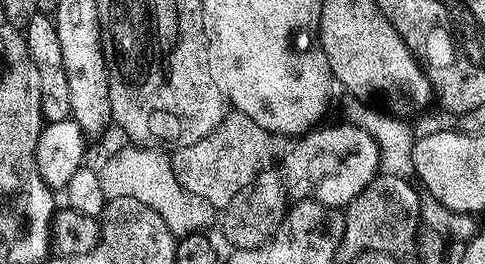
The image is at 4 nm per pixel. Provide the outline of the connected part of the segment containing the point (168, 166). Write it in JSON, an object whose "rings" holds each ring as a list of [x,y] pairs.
{"rings":[[[134,148],[131,154],[126,150],[118,150],[103,166],[99,165],[97,171],[107,200],[116,196],[132,196],[140,200],[140,204],[148,204],[148,208],[155,210],[160,220],[168,224],[177,239],[209,231],[213,222],[215,225],[216,207],[208,204],[204,196],[188,192],[188,188],[176,180],[174,163],[165,149]]]}

